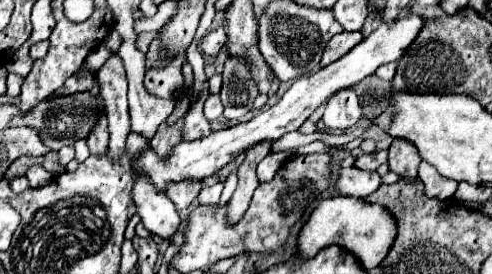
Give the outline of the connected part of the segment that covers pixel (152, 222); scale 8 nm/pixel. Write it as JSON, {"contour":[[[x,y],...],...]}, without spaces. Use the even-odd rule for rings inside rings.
{"contour":[[[137,175],[133,187],[133,199],[137,203],[137,213],[145,229],[165,241],[171,241],[177,233],[181,219],[169,197],[165,193],[155,191],[155,187],[147,177]]]}

